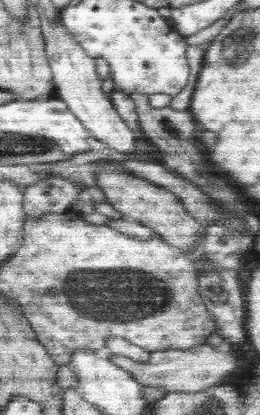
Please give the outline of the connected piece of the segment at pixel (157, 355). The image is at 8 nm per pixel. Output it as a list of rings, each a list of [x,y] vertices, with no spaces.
[[[206,342],[188,350],[159,350],[150,353],[150,360],[147,363],[133,361],[125,356],[107,356],[111,364],[119,366],[122,370],[129,372],[133,378],[143,385],[159,387],[165,392],[197,392],[204,388],[222,383],[225,376],[236,371],[241,354],[229,344],[221,344],[219,347],[207,344]]]

